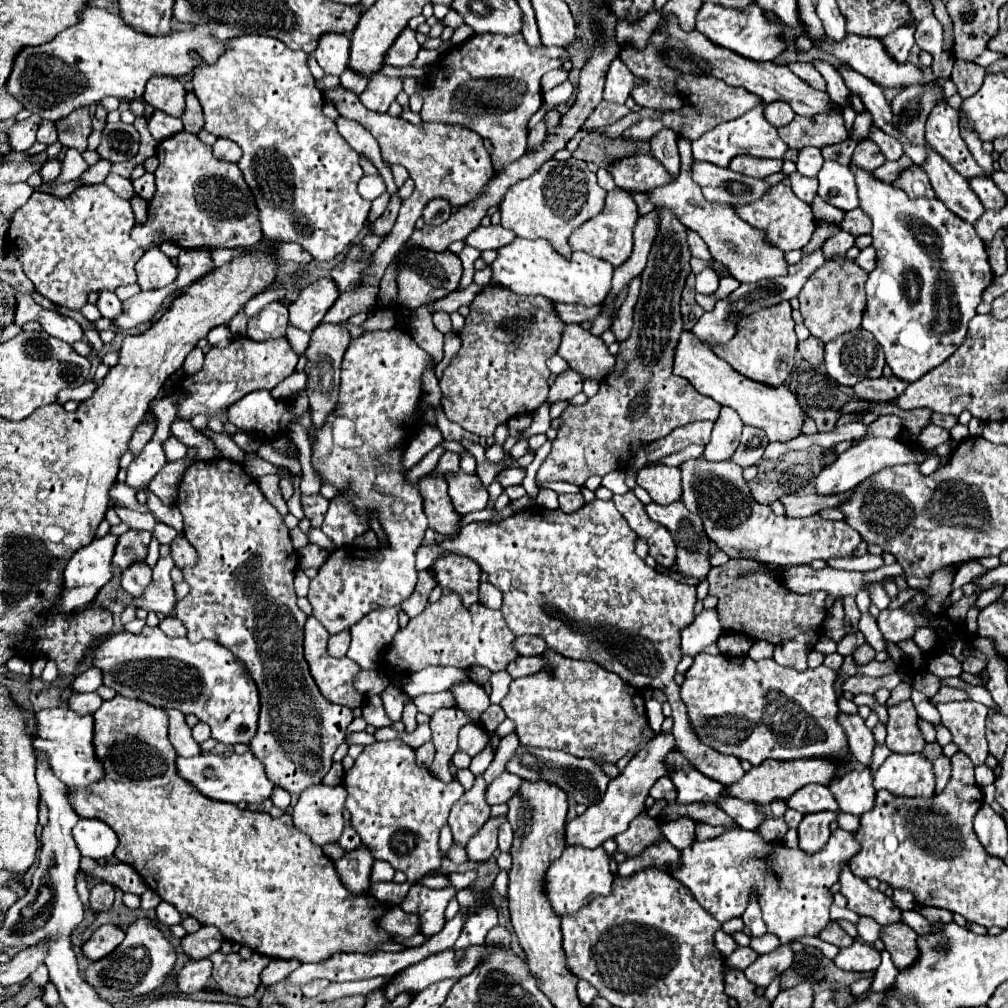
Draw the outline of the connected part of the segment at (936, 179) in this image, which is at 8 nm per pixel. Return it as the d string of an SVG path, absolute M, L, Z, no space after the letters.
M926 145L926 151L928 151L928 157L926 157L926 163L922 163L922 169L930 177L936 197L942 203L946 203L946 207L952 213L956 213L958 217L974 225L974 221L984 213L980 199L970 189L968 181L962 175L958 175L946 163L946 159L942 159L942 155L938 155L930 145Z

